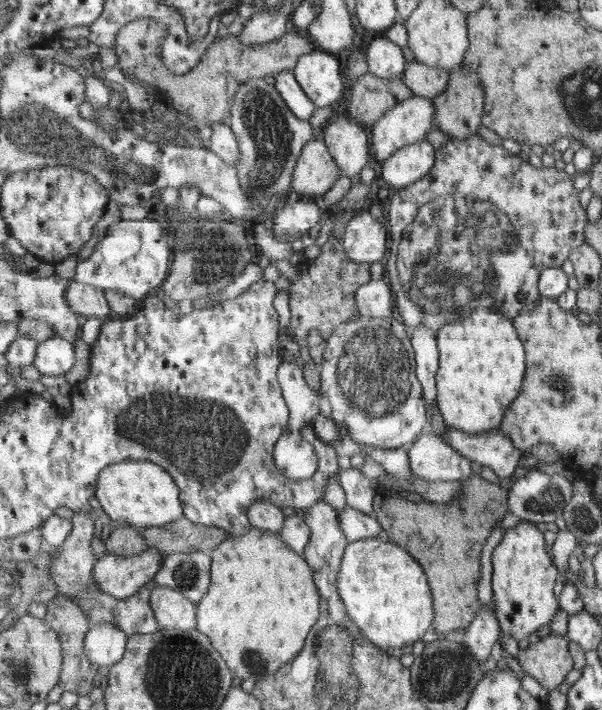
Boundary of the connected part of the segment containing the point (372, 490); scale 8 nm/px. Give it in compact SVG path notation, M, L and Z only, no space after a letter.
M360 467L340 472L341 484L347 495L347 504L365 514L374 515L373 502L377 496L379 479L367 478Z

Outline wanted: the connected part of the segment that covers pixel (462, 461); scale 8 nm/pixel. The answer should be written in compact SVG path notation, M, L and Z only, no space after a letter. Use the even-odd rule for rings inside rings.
M429 432L422 434L417 441L409 446L409 464L411 464L411 472L417 478L423 478L423 480L431 482L461 481L474 473L471 460L453 448L449 441L444 441Z

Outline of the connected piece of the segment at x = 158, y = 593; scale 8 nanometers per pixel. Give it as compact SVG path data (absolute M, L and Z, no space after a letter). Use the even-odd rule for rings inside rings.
M157 585L151 594L159 628L190 631L198 628L196 604L180 590Z

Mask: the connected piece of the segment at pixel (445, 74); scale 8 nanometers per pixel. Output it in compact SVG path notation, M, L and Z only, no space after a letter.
M417 60L403 72L403 83L416 95L434 99L449 86L450 71L432 68Z

